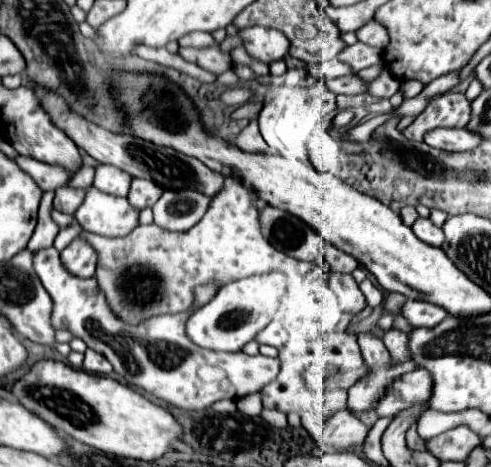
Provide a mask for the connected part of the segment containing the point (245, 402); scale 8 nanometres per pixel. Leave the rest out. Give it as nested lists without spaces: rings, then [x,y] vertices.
[[[252,393],[252,395],[246,395],[246,397],[238,399],[236,405],[238,405],[238,411],[242,411],[244,415],[260,415],[262,397],[260,397],[260,393]]]

